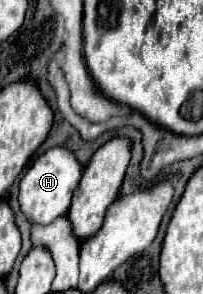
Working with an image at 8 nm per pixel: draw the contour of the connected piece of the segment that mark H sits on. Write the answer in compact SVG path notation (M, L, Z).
M57 146L41 154L19 182L19 204L25 218L31 220L33 224L51 224L55 218L67 214L73 192L79 186L81 174L83 168L69 148Z

